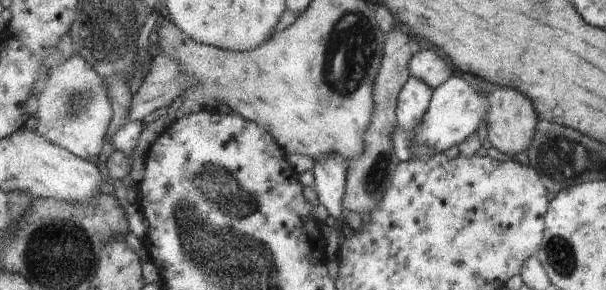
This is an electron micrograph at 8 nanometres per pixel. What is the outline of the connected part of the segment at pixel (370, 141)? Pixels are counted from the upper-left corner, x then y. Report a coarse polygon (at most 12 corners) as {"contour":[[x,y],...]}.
{"contour":[[387,32],[365,148],[348,160],[345,210],[366,221],[390,186],[395,108],[420,44]]}

